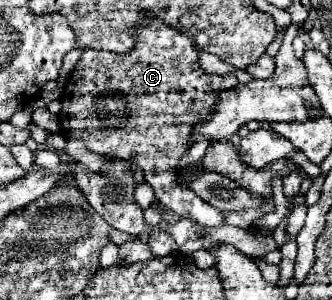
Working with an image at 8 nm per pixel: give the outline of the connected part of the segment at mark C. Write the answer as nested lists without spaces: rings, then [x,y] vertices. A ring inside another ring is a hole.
[[[143,17],[137,35],[137,49],[131,51],[129,55],[115,55],[109,51],[95,51],[95,49],[85,49],[81,53],[61,97],[63,105],[59,113],[61,133],[67,139],[83,139],[87,149],[91,149],[93,153],[123,157],[139,165],[139,169],[143,169],[145,181],[153,187],[157,201],[165,209],[175,211],[185,219],[193,219],[199,225],[223,225],[223,213],[219,209],[205,203],[193,191],[187,191],[183,187],[177,189],[175,177],[167,177],[165,171],[171,171],[173,165],[177,165],[179,157],[189,149],[195,117],[201,111],[199,101],[205,101],[209,91],[223,91],[235,87],[237,83],[239,81],[233,73],[227,75],[205,73],[199,61],[197,47],[185,35],[179,35],[175,29],[169,29],[167,25],[163,25],[163,21],[155,17]]]

